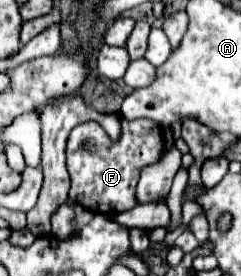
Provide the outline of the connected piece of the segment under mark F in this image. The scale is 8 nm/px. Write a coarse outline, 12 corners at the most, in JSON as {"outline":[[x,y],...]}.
{"outline":[[118,115],[78,125],[66,147],[72,201],[132,209],[140,171],[160,161],[162,127]]}

